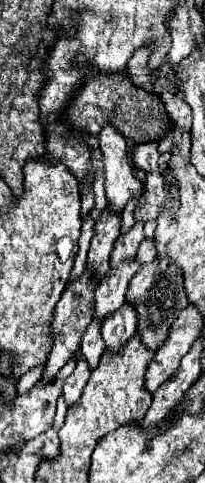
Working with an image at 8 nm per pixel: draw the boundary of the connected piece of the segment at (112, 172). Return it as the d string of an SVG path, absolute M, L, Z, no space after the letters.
M105 125L99 133L99 145L105 157L105 191L113 211L123 211L131 197L143 195L143 183L133 175L129 163L127 139L111 125Z

